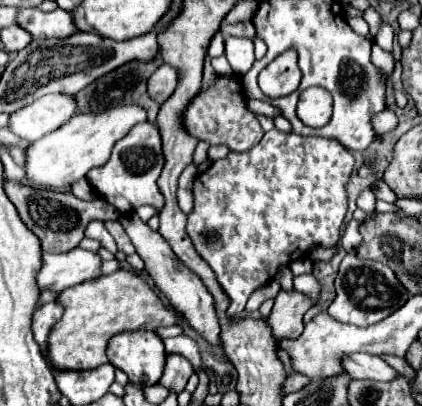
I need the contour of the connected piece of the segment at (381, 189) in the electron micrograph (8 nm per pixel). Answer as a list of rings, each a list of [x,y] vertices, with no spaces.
[[[376,179],[376,183],[372,185],[372,191],[376,195],[376,199],[382,199],[382,201],[388,201],[388,203],[394,203],[396,201],[396,195],[394,191],[382,181],[382,179]]]

